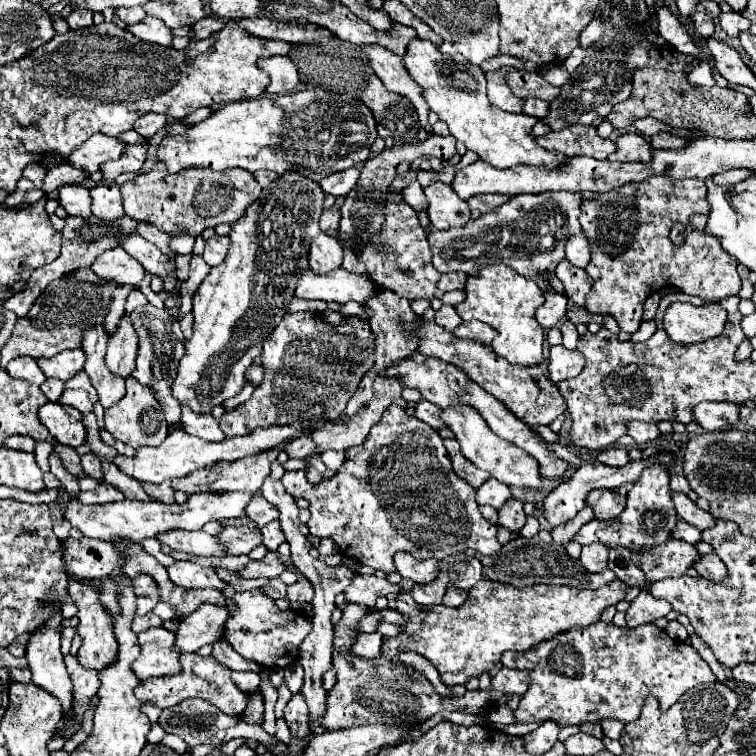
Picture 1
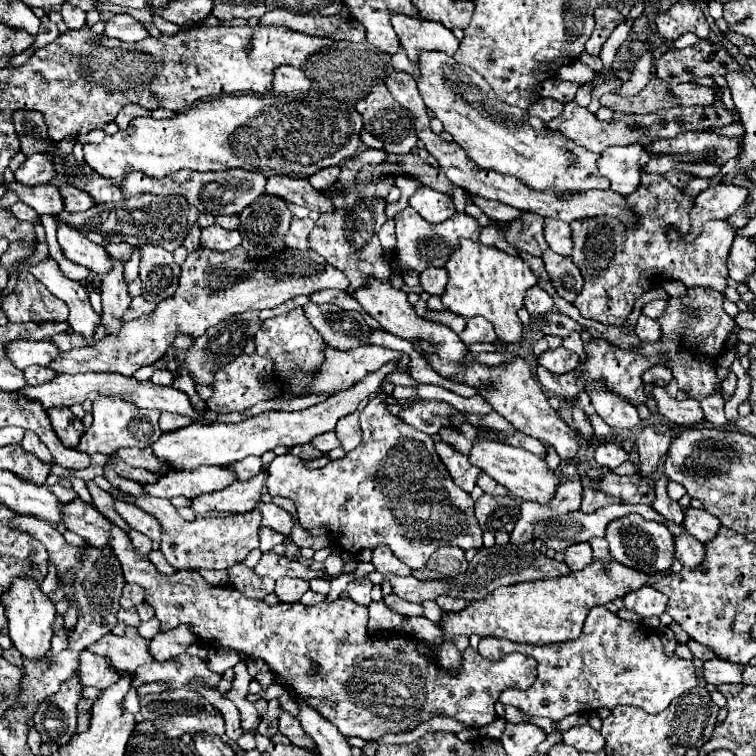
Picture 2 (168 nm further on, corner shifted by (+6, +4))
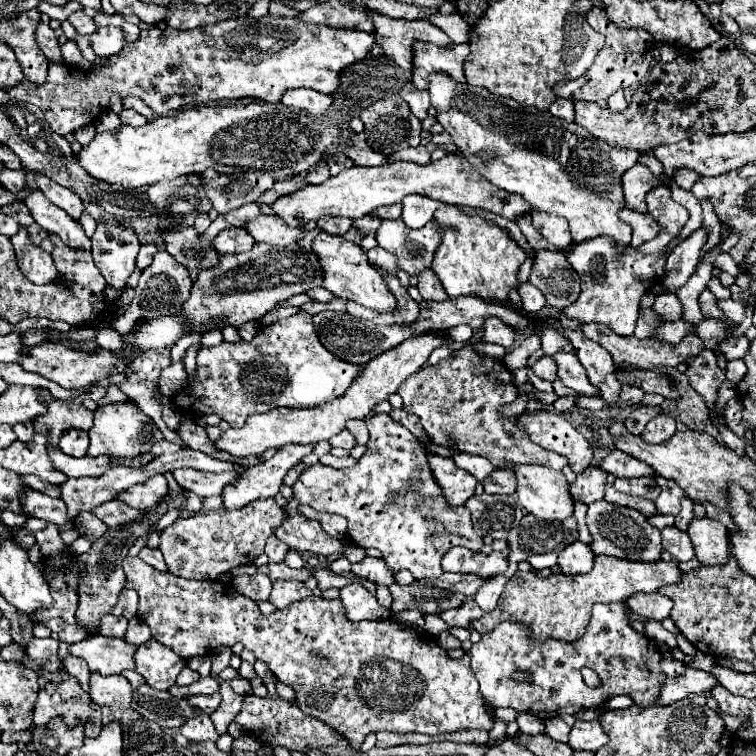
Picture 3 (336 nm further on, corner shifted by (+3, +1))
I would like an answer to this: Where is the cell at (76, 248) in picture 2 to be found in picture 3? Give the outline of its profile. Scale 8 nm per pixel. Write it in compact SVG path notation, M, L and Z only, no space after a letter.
M31 190L25 196L23 204L29 208L31 216L43 230L57 234L67 246L71 246L75 250L91 250L91 240L85 236L81 224L77 220L73 220L71 216L67 216L67 212L63 212L61 208L51 204L43 196L43 192Z

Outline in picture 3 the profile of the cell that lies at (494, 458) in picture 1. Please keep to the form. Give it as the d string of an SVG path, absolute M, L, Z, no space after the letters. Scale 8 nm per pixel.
M517 464L517 498L541 520L565 520L573 514L573 498L563 472L545 466Z

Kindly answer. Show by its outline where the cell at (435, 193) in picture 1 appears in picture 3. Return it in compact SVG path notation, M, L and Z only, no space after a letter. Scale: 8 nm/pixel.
M407 196L403 202L403 214L401 220L409 226L409 228L423 228L427 222L433 220L435 210L441 206L437 200L431 200L427 196Z

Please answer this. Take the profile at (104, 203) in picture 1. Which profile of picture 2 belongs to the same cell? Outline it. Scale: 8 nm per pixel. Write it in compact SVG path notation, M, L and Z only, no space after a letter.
M62 185L60 187L60 193L64 197L64 203L66 203L66 211L88 211L94 207L92 203L92 197L88 197L88 193L72 187L72 185Z

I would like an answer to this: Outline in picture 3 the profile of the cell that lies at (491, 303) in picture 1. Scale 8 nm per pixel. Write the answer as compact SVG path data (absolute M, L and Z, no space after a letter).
M441 206L435 212L433 222L443 228L443 240L435 250L431 270L435 270L447 294L451 298L475 294L483 300L497 298L505 302L509 290L519 286L517 270L527 258L523 248L511 240L509 232L479 214L465 214L457 206Z

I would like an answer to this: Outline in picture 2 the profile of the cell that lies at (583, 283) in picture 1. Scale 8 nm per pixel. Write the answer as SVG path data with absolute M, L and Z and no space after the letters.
M546 251L542 255L544 267L548 271L548 277L558 291L558 295L566 301L574 301L582 289L582 275L580 269L572 263L570 257L562 257L558 253Z

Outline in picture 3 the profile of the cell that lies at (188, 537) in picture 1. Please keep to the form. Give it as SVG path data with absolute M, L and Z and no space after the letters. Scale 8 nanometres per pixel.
M109 500L107 504L93 508L93 514L107 526L115 526L115 524L123 524L123 522L133 522L135 516L139 516L141 512L129 508L127 504L121 504L119 500Z

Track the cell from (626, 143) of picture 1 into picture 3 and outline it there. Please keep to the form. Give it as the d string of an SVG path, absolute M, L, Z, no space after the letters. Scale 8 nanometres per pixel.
M635 164L623 174L623 192L625 192L625 202L629 210L635 212L647 212L645 196L651 188L657 188L661 180L657 180L651 170L643 164Z

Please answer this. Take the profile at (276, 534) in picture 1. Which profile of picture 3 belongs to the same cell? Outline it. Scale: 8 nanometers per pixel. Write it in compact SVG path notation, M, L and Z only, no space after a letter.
M271 536L271 538L267 540L267 546L265 546L265 554L269 556L269 562L283 562L287 552L289 552L287 544L283 544L281 540L275 540L275 536Z

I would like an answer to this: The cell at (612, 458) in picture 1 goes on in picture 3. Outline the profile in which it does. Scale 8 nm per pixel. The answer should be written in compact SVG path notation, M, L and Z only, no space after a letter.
M619 450L611 452L611 454L603 460L601 468L603 468L607 474L613 474L613 476L617 476L617 478L655 476L655 472L653 472L647 464L643 464L641 460L635 460L633 456L627 456L625 452L619 452Z

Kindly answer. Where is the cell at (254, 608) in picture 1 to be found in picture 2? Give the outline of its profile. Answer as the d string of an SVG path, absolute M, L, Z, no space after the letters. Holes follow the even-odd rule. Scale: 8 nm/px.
M74 499L72 503L64 505L64 523L70 531L80 535L88 545L96 549L104 549L104 545L108 545L116 553L116 559L122 565L126 583L138 583L140 587L144 587L146 601L154 607L156 617L162 623L162 631L168 631L186 623L192 627L198 639L206 645L228 647L248 657L266 661L272 673L288 681L294 687L294 691L302 695L306 703L312 705L318 713L322 713L324 719L336 725L336 729L344 737L360 737L364 741L376 741L386 733L410 731L420 723L428 721L432 715L448 715L466 723L468 727L482 727L496 719L494 703L498 701L504 689L510 689L510 687L528 689L536 679L536 661L532 657L526 657L522 653L510 653L500 661L484 661L484 657L480 657L480 653L474 651L472 647L468 647L462 655L464 659L462 671L458 675L450 675L442 667L424 659L410 637L370 635L366 631L368 607L356 605L350 597L338 599L334 603L322 601L312 607L304 607L302 603L276 603L270 607L260 599L244 597L238 589L230 585L214 587L206 583L198 571L178 571L166 577L156 571L156 567L146 555L134 549L126 531L122 531L116 523L104 517L94 505L84 503L82 499ZM310 661L316 661L320 665L314 677L306 675L310 669Z

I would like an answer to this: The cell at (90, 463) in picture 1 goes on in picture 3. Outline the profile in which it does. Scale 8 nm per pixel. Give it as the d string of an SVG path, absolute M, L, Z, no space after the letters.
M117 402L117 404L101 404L95 410L89 438L91 438L91 444L89 444L91 456L105 454L111 458L133 458L143 452L149 452L153 444L163 440L163 434L157 426L151 424L149 416L139 412L139 408L135 408L129 402Z

